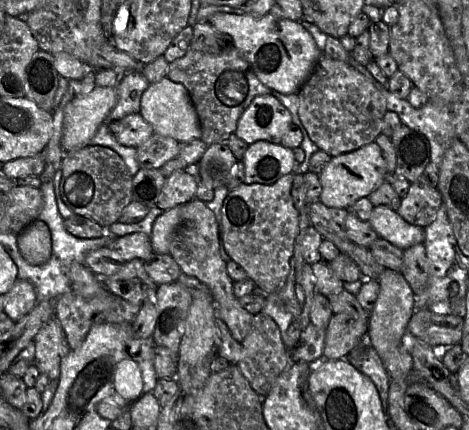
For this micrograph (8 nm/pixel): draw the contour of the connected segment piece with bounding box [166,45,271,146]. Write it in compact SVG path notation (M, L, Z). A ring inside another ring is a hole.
M232 45L216 54L190 48L183 57L169 63L166 78L187 89L200 122L200 139L207 146L227 144L227 139L234 134L240 116L251 101L257 96L269 95L271 91L260 82L246 59Z

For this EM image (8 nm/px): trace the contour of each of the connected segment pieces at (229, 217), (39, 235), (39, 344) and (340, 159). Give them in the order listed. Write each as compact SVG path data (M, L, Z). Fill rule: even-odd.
M290 173L271 185L242 183L228 193L221 208L226 254L245 270L248 279L265 295L276 293L285 285L300 232L299 211L291 197L293 180L294 173Z
M39 219L18 234L17 245L22 257L31 265L43 265L51 258L51 233L46 223Z
M56 317L51 318L33 339L35 345L34 364L50 380L60 377L60 362L69 351L65 333Z
M372 142L331 159L320 174L322 186L320 201L331 208L349 209L359 199L368 197L381 182L389 179L388 177L387 165L381 149Z

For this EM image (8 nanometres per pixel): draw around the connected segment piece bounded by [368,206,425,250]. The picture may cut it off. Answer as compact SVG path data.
M387 206L374 207L368 222L379 238L402 250L424 244L425 229L408 223Z

